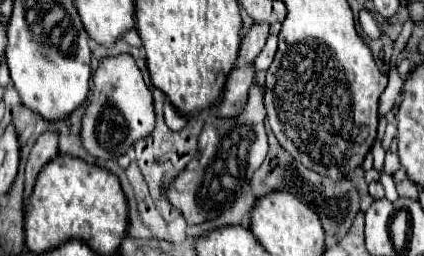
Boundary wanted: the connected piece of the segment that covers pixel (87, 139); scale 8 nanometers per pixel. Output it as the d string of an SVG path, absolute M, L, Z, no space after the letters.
M117 54L103 58L99 68L91 76L91 96L81 120L81 144L99 158L119 158L137 140L147 138L155 126L155 106L151 90L147 88L141 70L129 54Z

